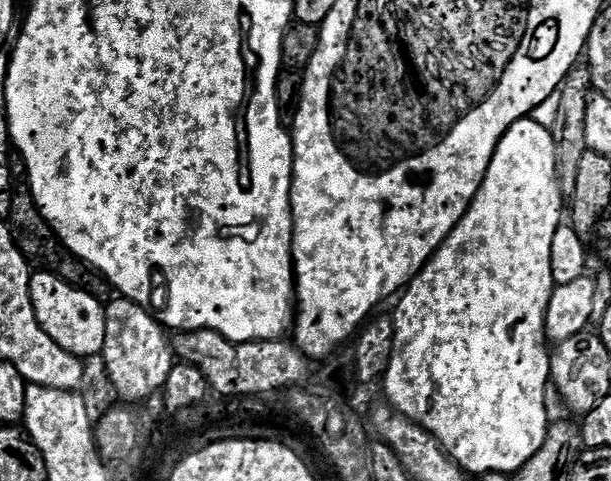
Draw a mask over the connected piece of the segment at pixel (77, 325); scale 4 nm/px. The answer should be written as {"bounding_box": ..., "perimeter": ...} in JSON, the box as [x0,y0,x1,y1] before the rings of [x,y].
{"bounding_box":[31,269,107,361],"perimeter":[[[42,269],[31,276],[31,300],[41,329],[45,329],[61,349],[84,361],[90,360],[90,355],[102,356],[107,309],[100,300]]]}

